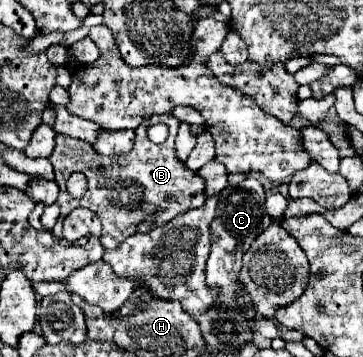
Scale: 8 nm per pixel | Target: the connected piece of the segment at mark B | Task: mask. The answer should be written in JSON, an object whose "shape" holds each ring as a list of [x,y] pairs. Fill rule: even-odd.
{"shape":[[[155,115],[149,117],[149,121],[167,123],[169,127],[169,139],[161,145],[155,145],[147,139],[147,135],[141,135],[141,129],[135,129],[135,145],[129,153],[119,157],[101,157],[91,143],[81,139],[71,139],[65,135],[57,135],[53,155],[49,157],[55,169],[57,185],[61,189],[57,205],[61,207],[61,219],[73,211],[75,207],[85,207],[97,213],[103,233],[101,233],[101,245],[105,249],[115,249],[121,241],[125,241],[129,235],[137,231],[137,225],[145,221],[151,213],[155,213],[155,225],[163,227],[173,217],[183,215],[191,209],[197,209],[205,203],[205,181],[199,177],[199,173],[191,171],[177,159],[175,153],[175,135],[177,135],[177,123],[171,121],[167,115]],[[71,173],[85,173],[87,177],[87,193],[81,199],[73,199],[65,183]]]}

